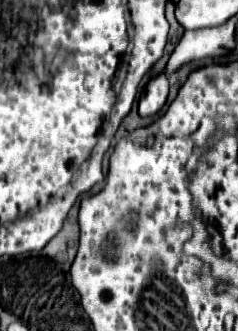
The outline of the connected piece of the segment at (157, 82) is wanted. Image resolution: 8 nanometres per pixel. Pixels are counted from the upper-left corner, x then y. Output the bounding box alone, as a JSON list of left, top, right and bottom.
[140,73,168,117]

